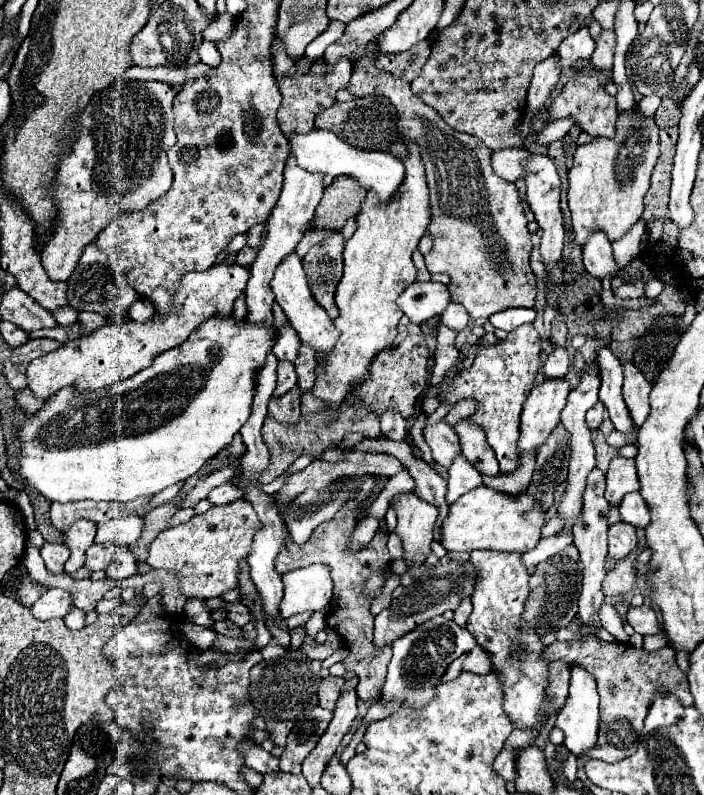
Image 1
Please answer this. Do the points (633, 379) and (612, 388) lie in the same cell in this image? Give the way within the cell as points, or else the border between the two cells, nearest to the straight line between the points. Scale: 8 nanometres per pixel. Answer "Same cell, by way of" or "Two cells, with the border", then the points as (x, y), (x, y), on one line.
Two cells, with the border (623, 364), (624, 382), (622, 393), (624, 401), (628, 406), (632, 421), (634, 422), (636, 429)

